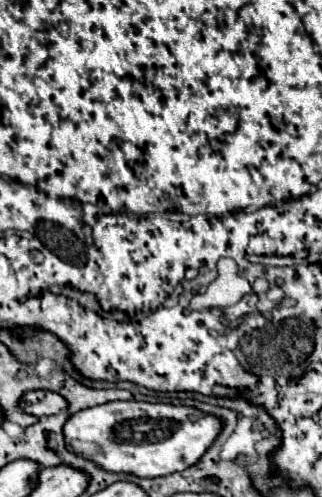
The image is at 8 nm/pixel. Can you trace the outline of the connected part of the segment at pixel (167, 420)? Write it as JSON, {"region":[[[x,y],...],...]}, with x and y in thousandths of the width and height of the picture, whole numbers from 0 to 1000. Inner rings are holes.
{"region":[[[360,805],[360,809],[329,809],[317,817],[267,821],[267,825],[224,833],[205,845],[193,869],[199,869],[205,893],[217,885],[261,885],[261,889],[286,889],[286,893],[311,897],[311,909],[292,918],[273,918],[273,926],[286,926],[292,934],[304,934],[311,942],[323,942],[335,950],[360,950],[360,954],[391,950],[422,962],[484,962],[484,958],[522,958],[534,950],[578,946],[584,938],[609,934],[621,926],[621,918],[652,901],[665,881],[677,877],[683,857],[689,853],[677,841],[634,833],[609,821],[584,821],[584,817]]]}

